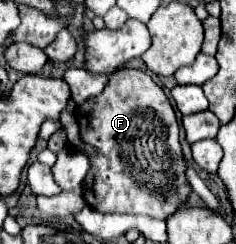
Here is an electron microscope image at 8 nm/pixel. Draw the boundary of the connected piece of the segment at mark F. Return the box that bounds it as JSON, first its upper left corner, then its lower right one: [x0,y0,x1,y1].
[75,69,191,219]

